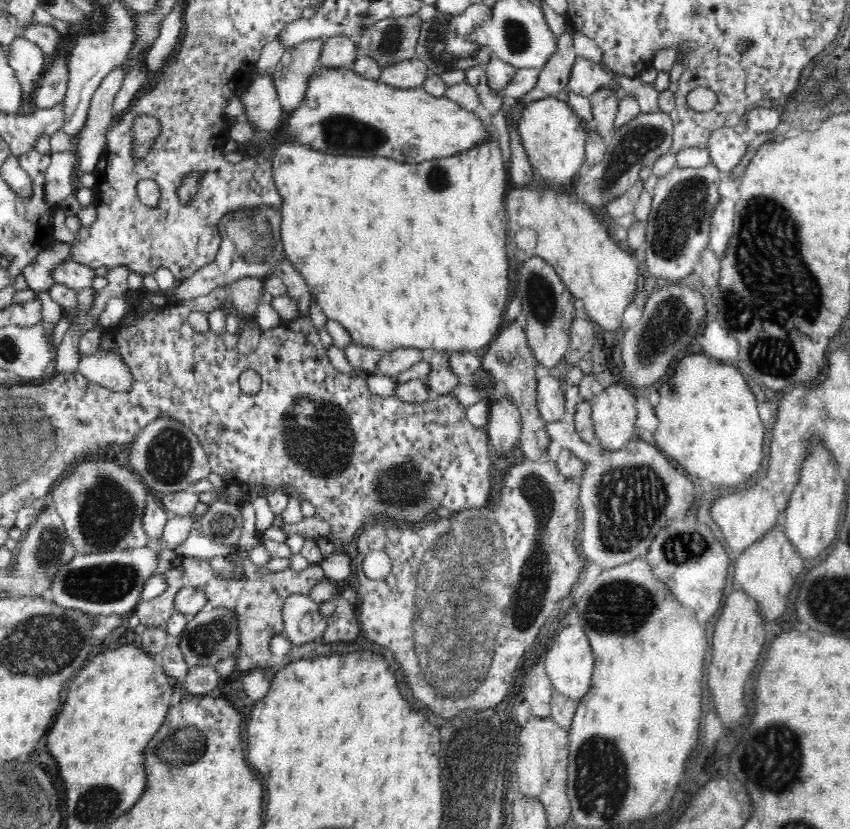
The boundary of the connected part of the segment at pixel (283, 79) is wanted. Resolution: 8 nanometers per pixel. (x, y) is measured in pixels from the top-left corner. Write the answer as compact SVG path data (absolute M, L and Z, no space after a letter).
M310 39L286 48L278 64L267 70L284 113L304 98L308 76L319 66L323 39Z

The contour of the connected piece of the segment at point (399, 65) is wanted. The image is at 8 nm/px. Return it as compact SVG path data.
M413 57L382 67L378 80L394 88L410 89L422 87L428 75L427 66Z

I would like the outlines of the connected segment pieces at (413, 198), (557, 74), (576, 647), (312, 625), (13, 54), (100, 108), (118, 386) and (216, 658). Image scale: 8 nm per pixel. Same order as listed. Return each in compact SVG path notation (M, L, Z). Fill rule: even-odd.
M492 122L485 125L487 135L484 140L474 144L464 152L452 156L424 160L418 164L396 161L386 156L336 156L291 143L272 146L272 176L281 203L280 234L284 254L290 264L300 273L313 296L313 304L318 305L328 320L336 320L350 331L354 343L366 345L380 352L395 348L418 347L438 351L460 351L487 346L502 327L502 314L508 302L508 259L506 255L507 215L504 198L508 182L507 164L502 161L500 132Z
M564 32L556 39L554 52L548 57L544 67L540 69L537 86L526 92L524 96L518 97L516 106L510 110L511 124L516 131L518 131L518 120L530 102L541 100L544 97L563 96L568 92L570 72L572 72L572 65L576 57L573 34Z
M579 623L569 624L566 628L562 628L560 634L556 636L554 644L548 648L542 659L553 690L575 702L588 692L594 666L594 655L587 634Z
M290 595L284 604L283 634L294 645L302 646L322 637L328 628L326 618L319 611L319 604L306 595Z
M21 33L10 41L6 49L9 63L20 80L23 99L29 101L46 62L44 51Z
M121 66L114 68L114 71L102 80L91 99L87 122L81 132L82 139L77 149L80 161L78 168L84 174L94 173L95 166L104 153L108 131L116 122L116 117L112 114L114 98L123 85L125 77Z
M99 351L92 356L81 355L77 370L94 383L120 392L126 392L133 383L128 368L113 352L107 355Z
M205 607L189 617L184 630L176 639L183 659L189 667L210 666L231 658L238 648L237 622L233 613L223 608Z

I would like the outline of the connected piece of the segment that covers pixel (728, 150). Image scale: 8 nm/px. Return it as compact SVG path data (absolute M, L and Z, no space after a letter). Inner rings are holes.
M722 125L710 133L707 150L712 164L720 173L732 173L732 170L739 165L746 149L747 146L734 127Z

